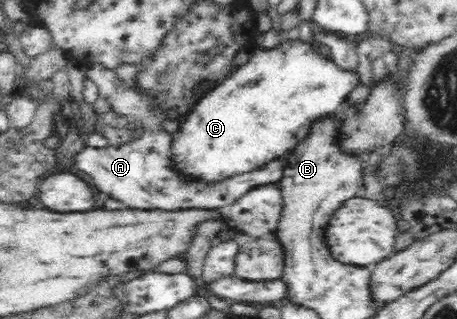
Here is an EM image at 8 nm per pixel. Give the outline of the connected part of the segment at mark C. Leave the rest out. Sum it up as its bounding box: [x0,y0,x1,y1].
[171,37,359,185]

